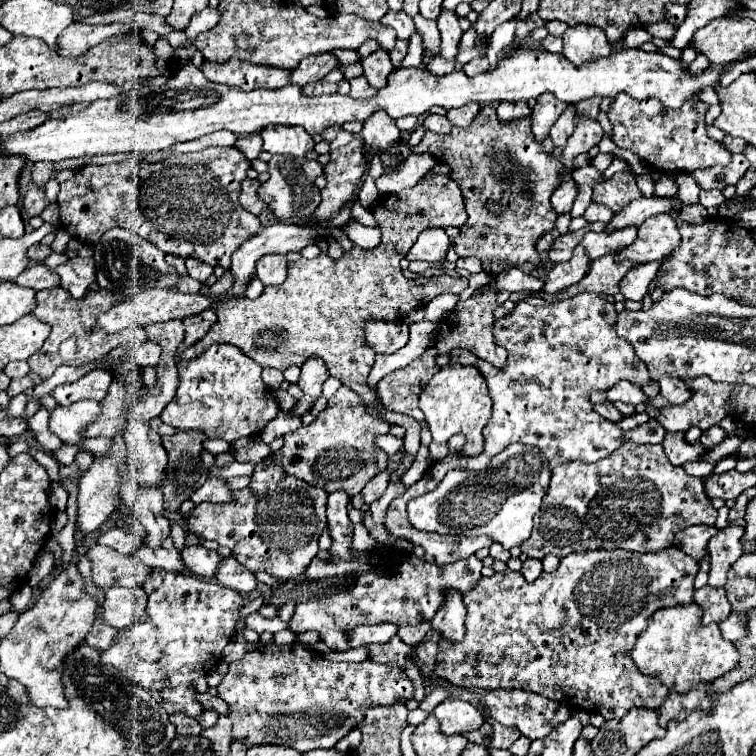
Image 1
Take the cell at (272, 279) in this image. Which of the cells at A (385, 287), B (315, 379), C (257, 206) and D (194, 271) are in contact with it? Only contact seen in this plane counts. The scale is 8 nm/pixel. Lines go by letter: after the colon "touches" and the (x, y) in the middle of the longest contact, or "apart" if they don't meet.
A: touches (283, 280)
B: apart
C: apart
D: apart

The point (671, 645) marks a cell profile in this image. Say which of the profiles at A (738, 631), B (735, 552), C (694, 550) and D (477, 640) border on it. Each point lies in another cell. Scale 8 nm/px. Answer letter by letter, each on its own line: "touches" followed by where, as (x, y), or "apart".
A: touches (723, 635)
B: apart
C: apart
D: touches (637, 638)

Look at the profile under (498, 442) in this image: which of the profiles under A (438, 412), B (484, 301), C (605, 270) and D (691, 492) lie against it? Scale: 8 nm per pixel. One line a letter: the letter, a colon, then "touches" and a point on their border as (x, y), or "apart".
A: touches (484, 427)
B: touches (483, 358)
C: touches (578, 294)
D: touches (588, 463)

